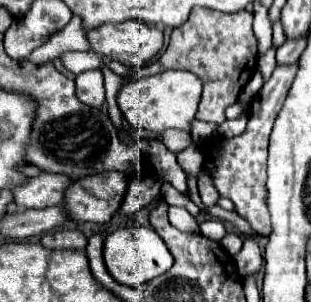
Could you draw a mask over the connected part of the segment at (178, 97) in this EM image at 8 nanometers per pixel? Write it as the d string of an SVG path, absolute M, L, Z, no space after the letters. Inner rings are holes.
M167 70L155 76L147 76L141 80L131 80L121 86L117 94L117 104L123 116L131 122L131 126L149 132L163 132L167 128L187 130L191 120L195 118L197 104L201 96L201 80L183 70Z

